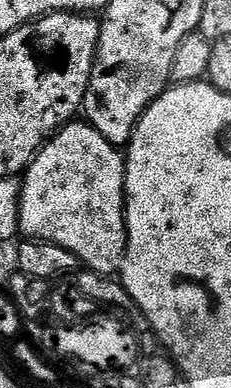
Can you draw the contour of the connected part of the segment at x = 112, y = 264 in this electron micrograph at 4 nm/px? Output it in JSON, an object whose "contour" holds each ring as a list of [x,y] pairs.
{"contour":[[[69,122],[45,142],[40,153],[23,173],[20,185],[20,232],[28,240],[57,244],[70,250],[89,272],[111,277],[121,271],[124,251],[128,245],[128,226],[124,223],[125,157],[121,149],[111,144],[87,122]]]}

